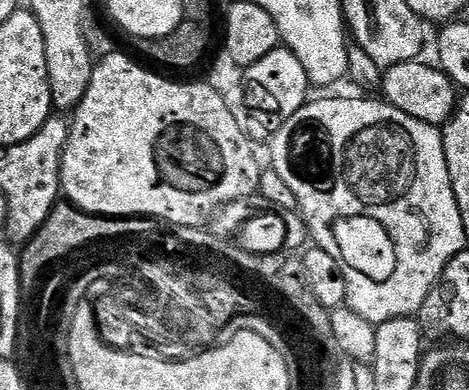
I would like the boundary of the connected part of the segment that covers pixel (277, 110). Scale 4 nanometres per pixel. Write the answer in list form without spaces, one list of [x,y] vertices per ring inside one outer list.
[[[286,47],[275,48],[266,58],[258,58],[254,66],[244,70],[244,93],[246,94],[246,131],[253,141],[271,141],[275,137],[286,118],[294,118],[294,114],[302,111],[309,103],[310,85],[308,75],[302,70],[302,62],[294,58],[294,54]]]

